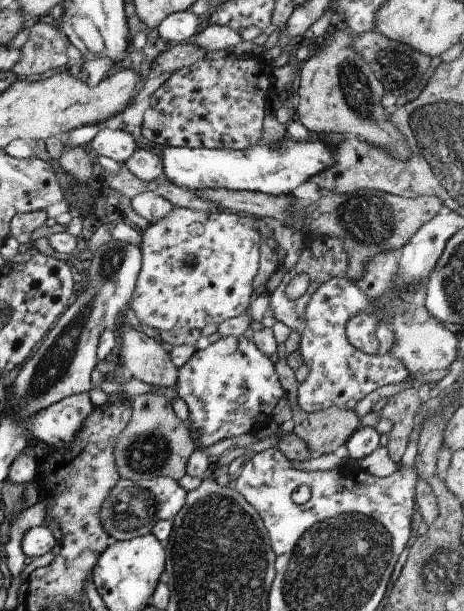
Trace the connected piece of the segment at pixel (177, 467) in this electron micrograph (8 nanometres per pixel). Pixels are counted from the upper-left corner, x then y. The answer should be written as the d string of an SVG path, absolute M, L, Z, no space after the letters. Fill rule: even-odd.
M146 392L131 398L132 416L128 426L114 443L114 458L120 479L142 479L169 476L179 481L186 474L188 459L196 450L192 433L163 394Z

